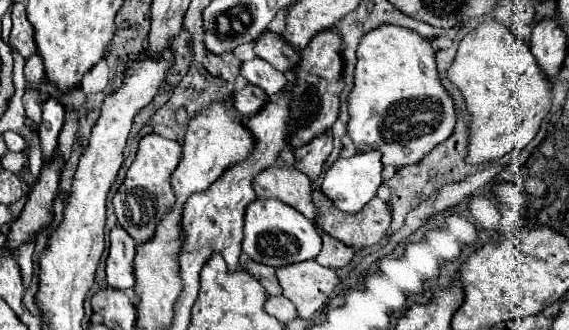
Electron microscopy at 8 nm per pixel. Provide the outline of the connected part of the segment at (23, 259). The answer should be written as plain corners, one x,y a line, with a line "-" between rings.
29,242
17,250
17,264
21,268
21,278
23,278
25,288
31,286
31,278
33,278
33,248
35,244

